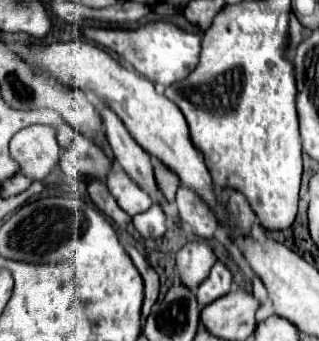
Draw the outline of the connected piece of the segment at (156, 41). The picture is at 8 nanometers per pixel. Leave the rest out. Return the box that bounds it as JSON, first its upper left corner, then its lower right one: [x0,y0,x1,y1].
[81,20,201,86]

